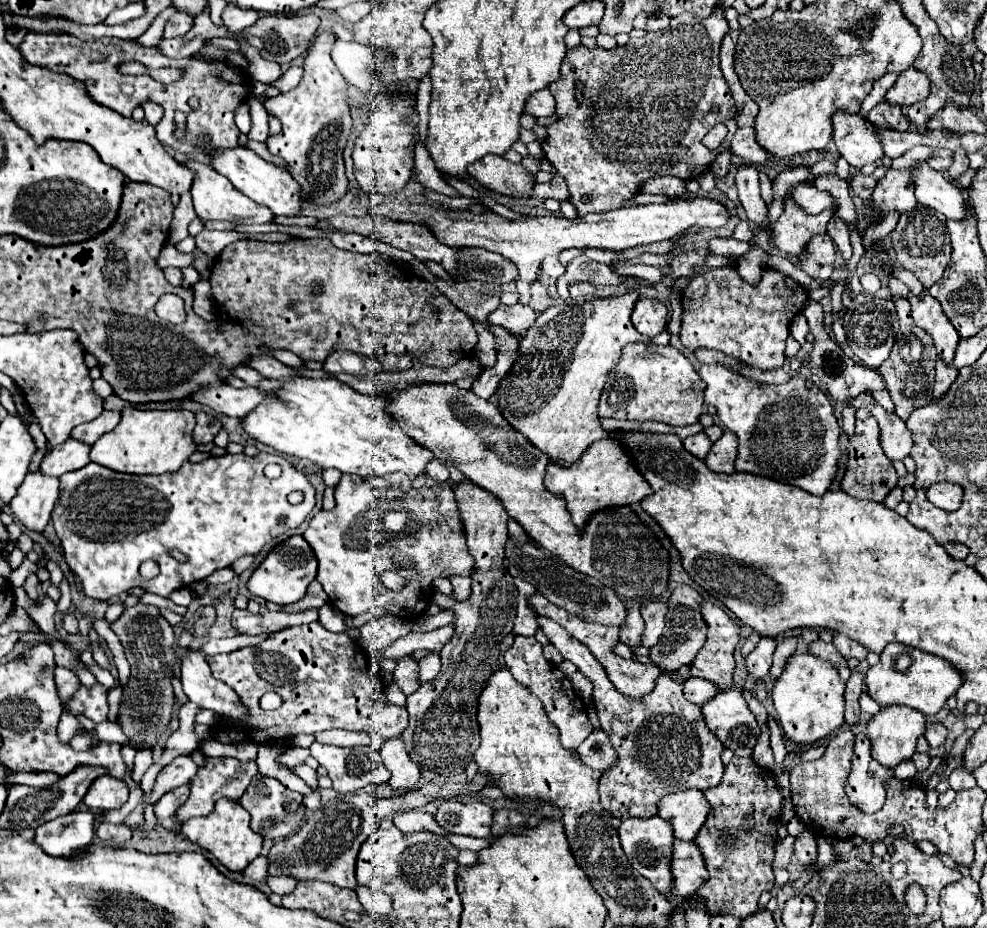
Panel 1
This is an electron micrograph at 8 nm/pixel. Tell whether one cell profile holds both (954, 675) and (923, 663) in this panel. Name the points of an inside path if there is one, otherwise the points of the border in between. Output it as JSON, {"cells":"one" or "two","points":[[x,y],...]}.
{"cells":"one","points":[[935,670]]}

